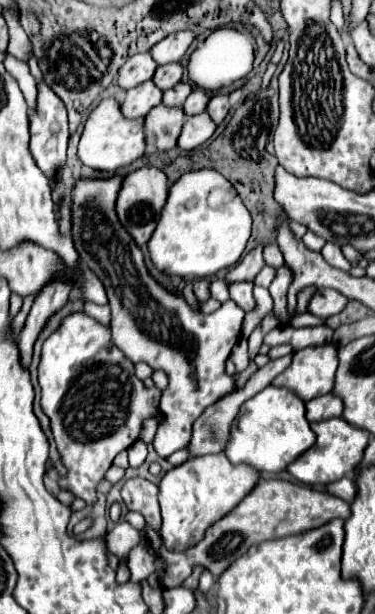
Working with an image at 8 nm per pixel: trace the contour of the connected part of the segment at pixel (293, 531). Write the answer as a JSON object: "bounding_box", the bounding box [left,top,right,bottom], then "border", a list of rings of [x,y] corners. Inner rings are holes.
{"bounding_box":[159,479,349,589],"border":[[[263,479],[259,481],[259,487],[255,487],[231,513],[221,517],[217,523],[213,523],[205,531],[205,537],[195,547],[175,553],[175,551],[167,551],[161,545],[159,557],[165,561],[165,575],[161,579],[161,585],[163,589],[181,585],[191,575],[195,565],[209,569],[213,577],[219,579],[219,575],[235,559],[239,559],[251,545],[259,545],[261,541],[269,541],[269,539],[281,539],[287,535],[297,535],[301,531],[321,527],[335,517],[347,519],[349,503],[343,503],[341,499],[329,493],[303,487],[299,483],[291,483],[287,479]]]}

